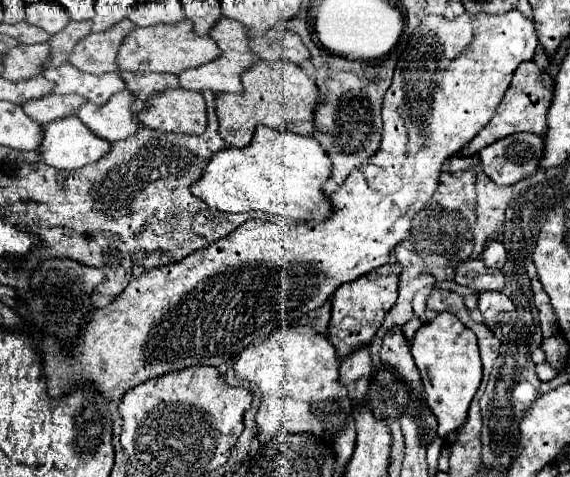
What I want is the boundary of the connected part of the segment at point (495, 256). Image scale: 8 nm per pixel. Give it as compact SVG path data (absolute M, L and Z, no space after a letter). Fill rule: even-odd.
M493 241L489 243L489 247L481 253L481 259L491 265L491 267L497 267L497 269L503 269L503 265L507 263L507 249L501 241Z

